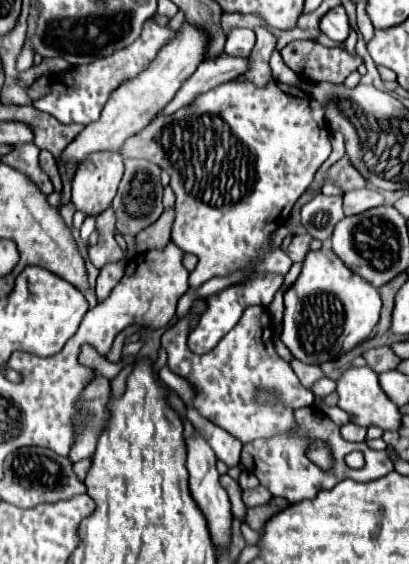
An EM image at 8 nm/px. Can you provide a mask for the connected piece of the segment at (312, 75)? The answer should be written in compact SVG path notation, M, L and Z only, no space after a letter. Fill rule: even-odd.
M292 41L280 53L284 63L306 81L344 83L362 65L358 55L350 55L342 47L328 49L316 41Z

